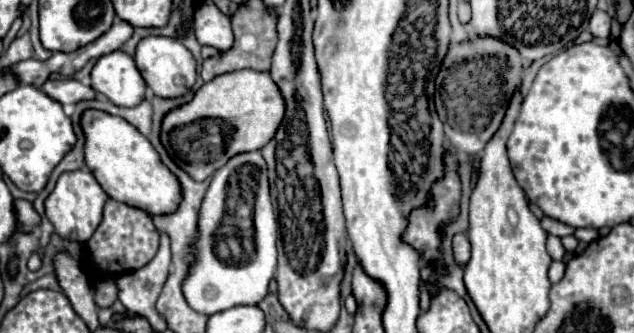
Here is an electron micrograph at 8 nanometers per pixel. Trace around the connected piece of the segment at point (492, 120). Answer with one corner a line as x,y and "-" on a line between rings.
472,37
470,43
450,49
436,77
436,107
444,133
456,151
474,155
486,147
502,123
514,89
520,87
520,69
522,61
516,51
498,39

